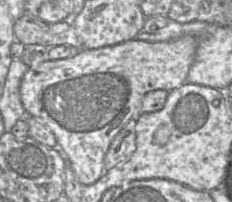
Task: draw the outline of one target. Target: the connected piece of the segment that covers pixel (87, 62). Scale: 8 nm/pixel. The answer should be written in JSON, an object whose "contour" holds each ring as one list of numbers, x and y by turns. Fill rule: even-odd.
{"contour":[[185,35,171,41,144,41,132,39,98,49,83,49,77,55,58,60,47,60,30,67,22,77,20,98,26,115,45,124,55,135,58,148,65,156,78,181,90,185,105,171,104,157,111,142,121,129,139,115,143,98,158,89,168,92,186,83,187,75,195,60,197,38]]}

